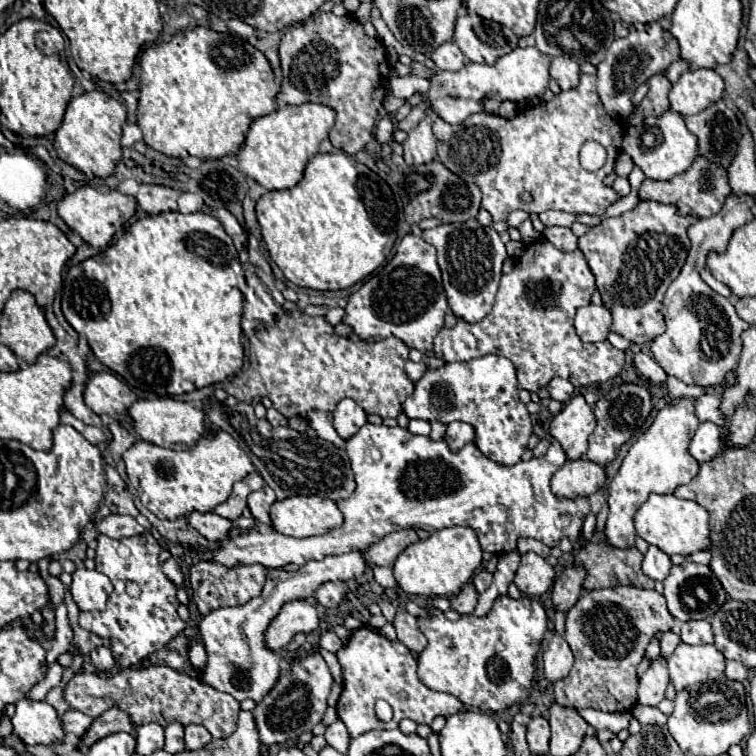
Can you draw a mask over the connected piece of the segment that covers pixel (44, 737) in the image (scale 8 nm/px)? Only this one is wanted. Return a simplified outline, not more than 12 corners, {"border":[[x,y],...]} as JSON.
{"border":[[17,701],[11,723],[25,745],[65,737],[45,701]]}

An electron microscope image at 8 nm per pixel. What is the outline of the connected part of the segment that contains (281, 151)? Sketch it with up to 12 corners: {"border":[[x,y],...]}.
{"border":[[321,103],[251,123],[239,169],[291,189],[335,125]]}

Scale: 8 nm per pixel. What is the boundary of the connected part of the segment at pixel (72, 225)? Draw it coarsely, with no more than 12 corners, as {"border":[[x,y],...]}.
{"border":[[89,185],[65,195],[57,213],[101,251],[135,215],[137,201]]}

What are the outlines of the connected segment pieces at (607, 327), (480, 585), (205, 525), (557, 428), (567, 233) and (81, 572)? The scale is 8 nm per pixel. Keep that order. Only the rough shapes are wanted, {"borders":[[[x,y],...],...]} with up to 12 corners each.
{"borders":[[[589,303],[577,309],[575,329],[585,343],[605,341],[611,311]],[[487,569],[479,571],[473,577],[477,591],[489,587],[493,575]],[[217,513],[187,519],[207,541],[223,541],[233,521]],[[583,395],[551,419],[567,459],[583,459],[595,415]],[[545,227],[543,239],[561,251],[575,251],[577,237],[567,227]],[[79,567],[69,591],[81,611],[105,609],[107,575]]]}

